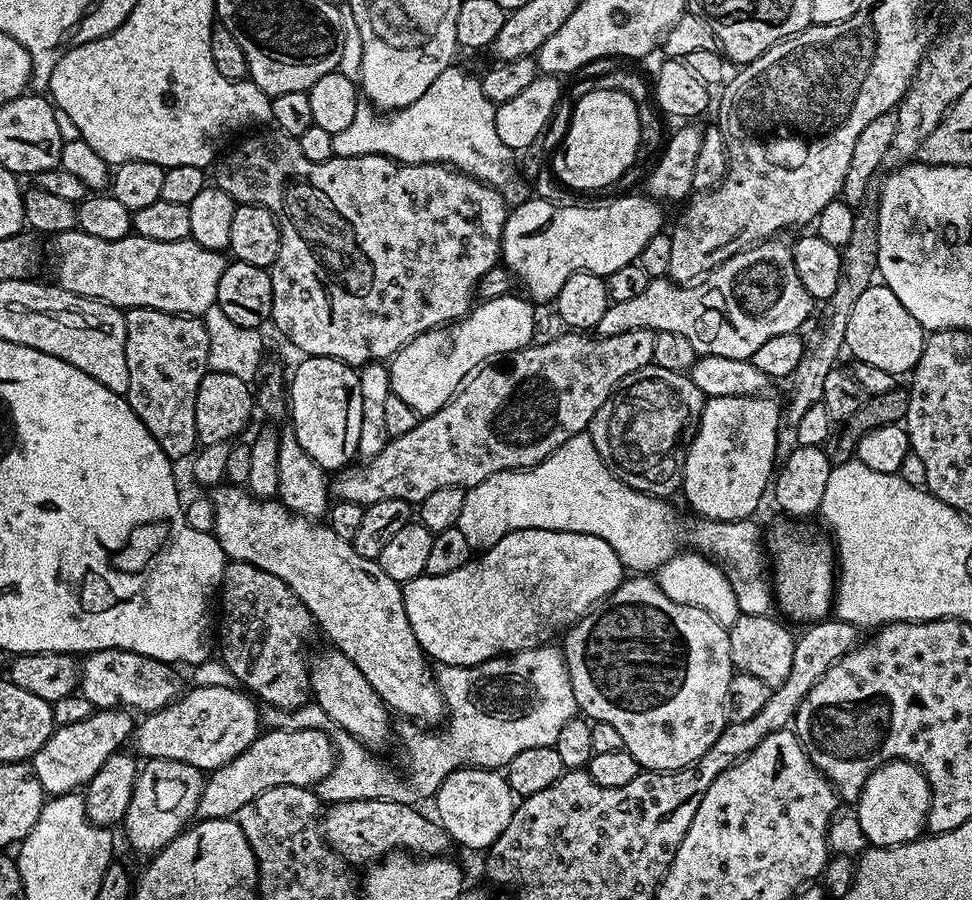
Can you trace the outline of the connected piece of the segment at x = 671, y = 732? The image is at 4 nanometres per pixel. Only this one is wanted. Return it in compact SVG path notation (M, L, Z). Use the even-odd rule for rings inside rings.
M632 574L620 581L611 594L601 600L596 607L591 608L584 617L573 624L567 632L563 633L562 651L564 661L570 674L570 686L574 690L577 709L589 721L606 722L618 730L624 743L624 751L631 754L634 762L640 764L641 769L650 772L673 772L683 768L691 768L718 742L718 734L728 725L726 718L726 690L730 687L730 678L734 671L730 658L730 638L728 628L718 618L710 618L706 610L698 610L698 606L686 606L682 602L674 602L674 598L666 598L666 594L660 589L660 585L648 574Z

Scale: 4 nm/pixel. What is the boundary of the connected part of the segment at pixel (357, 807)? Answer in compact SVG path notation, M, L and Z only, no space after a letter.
M347 800L331 805L322 816L322 835L328 844L341 858L348 861L349 865L371 865L379 862L385 856L399 850L404 854L411 854L417 858L440 858L450 847L448 831L442 827L431 815L423 816L419 807L394 802L393 800Z

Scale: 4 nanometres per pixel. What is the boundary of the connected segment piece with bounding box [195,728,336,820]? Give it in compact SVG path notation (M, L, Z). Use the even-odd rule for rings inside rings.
M268 728L261 731L238 758L207 773L195 815L200 820L234 818L246 802L254 802L258 794L266 794L266 790L274 790L274 786L312 788L323 785L335 764L336 745L329 733L318 729Z

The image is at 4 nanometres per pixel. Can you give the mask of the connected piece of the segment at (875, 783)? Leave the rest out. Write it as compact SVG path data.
M894 760L879 767L866 780L856 801L856 815L867 843L888 848L919 839L927 827L931 800L929 782L916 765Z

